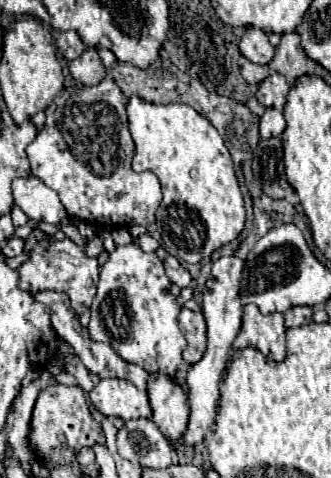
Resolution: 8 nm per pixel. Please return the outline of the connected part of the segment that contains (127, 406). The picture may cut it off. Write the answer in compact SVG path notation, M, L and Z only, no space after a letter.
M101 379L89 395L89 401L105 417L121 417L125 421L151 417L151 405L145 391L139 391L125 379Z

